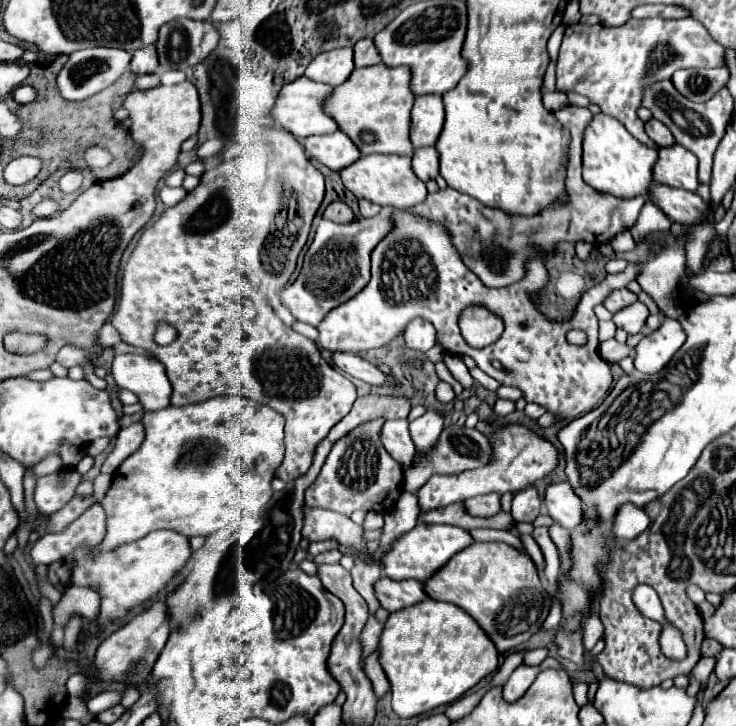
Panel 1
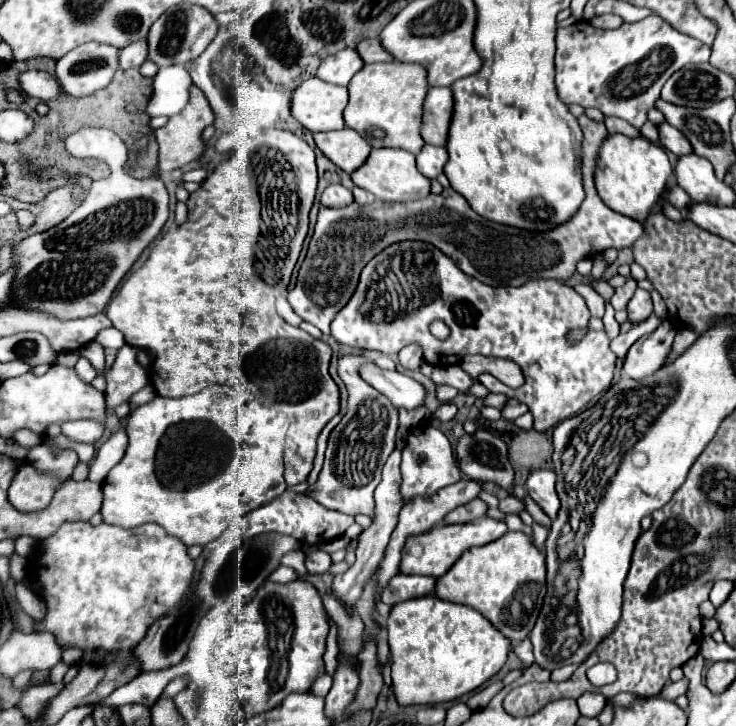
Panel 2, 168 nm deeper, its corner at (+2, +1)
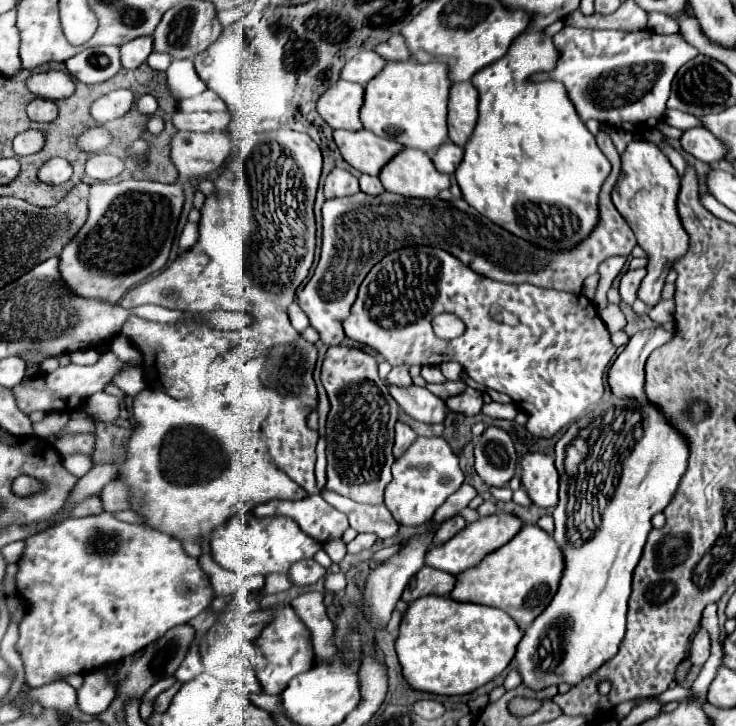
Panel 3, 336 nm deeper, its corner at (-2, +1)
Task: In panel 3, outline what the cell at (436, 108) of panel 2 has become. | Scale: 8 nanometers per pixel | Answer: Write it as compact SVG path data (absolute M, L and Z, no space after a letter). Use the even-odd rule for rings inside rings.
M472 82L452 84L448 94L448 138L464 146L478 118L478 92Z

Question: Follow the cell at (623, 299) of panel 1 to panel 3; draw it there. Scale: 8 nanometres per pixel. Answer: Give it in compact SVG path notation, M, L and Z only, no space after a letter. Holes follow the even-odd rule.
M638 268L638 270L628 270L622 280L620 280L620 296L622 302L632 304L636 300L636 290L642 282L642 278L646 276L646 268Z

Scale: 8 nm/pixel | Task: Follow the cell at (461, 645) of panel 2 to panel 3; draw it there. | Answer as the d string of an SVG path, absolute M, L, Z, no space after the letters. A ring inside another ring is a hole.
M424 596L408 604L396 638L402 676L412 690L438 696L470 694L502 674L516 654L522 630L502 610L456 602L450 596Z

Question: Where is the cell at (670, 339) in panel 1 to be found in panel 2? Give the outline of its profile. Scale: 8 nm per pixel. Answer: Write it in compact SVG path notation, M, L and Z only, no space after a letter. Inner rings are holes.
M666 320L652 334L642 336L632 344L622 364L624 374L632 380L642 380L644 376L650 376L652 372L656 372L656 368L662 366L664 358L672 348L672 342L674 342L674 328Z

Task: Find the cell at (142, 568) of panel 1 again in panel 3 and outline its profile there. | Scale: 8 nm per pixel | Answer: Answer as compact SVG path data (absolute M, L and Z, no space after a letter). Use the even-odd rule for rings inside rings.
M102 512L102 514L86 516L86 518L68 518L68 520L62 520L60 524L56 524L56 526L44 530L44 532L38 532L38 534L30 536L26 540L26 550L24 550L22 558L18 560L18 576L16 578L18 578L18 592L28 602L26 616L20 620L20 640L16 644L16 650L20 652L22 662L24 662L26 682L32 688L50 684L54 680L64 680L68 674L82 674L82 672L96 670L100 666L116 664L122 658L132 656L138 650L146 648L150 642L158 640L166 630L192 620L194 616L198 616L214 600L214 592L212 592L212 586L210 586L210 580L208 580L206 572L200 568L196 558L192 558L184 552L180 540L176 540L168 534L162 534L154 528L148 528L146 524L120 522L110 512Z

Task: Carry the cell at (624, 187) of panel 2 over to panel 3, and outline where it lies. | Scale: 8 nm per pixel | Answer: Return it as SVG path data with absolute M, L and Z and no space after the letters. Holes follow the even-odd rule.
M632 140L620 158L622 172L612 190L612 202L634 230L638 246L642 246L648 254L648 274L640 284L638 300L642 300L648 308L654 308L660 302L660 292L664 286L664 278L670 272L672 260L680 258L688 248L688 234L684 232L676 212L680 178L658 144L648 140Z

